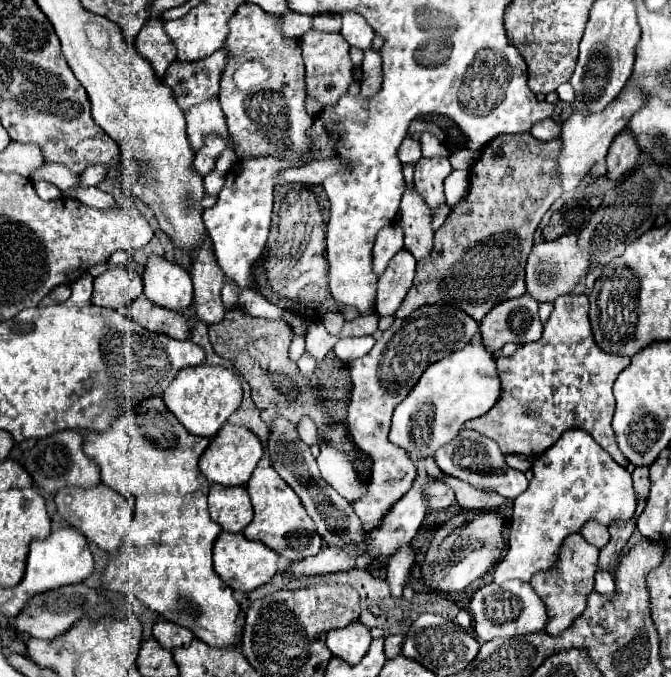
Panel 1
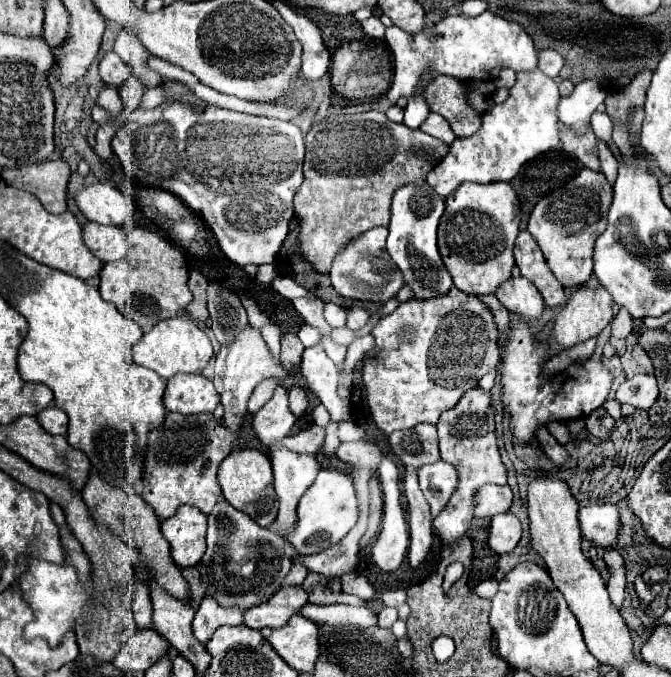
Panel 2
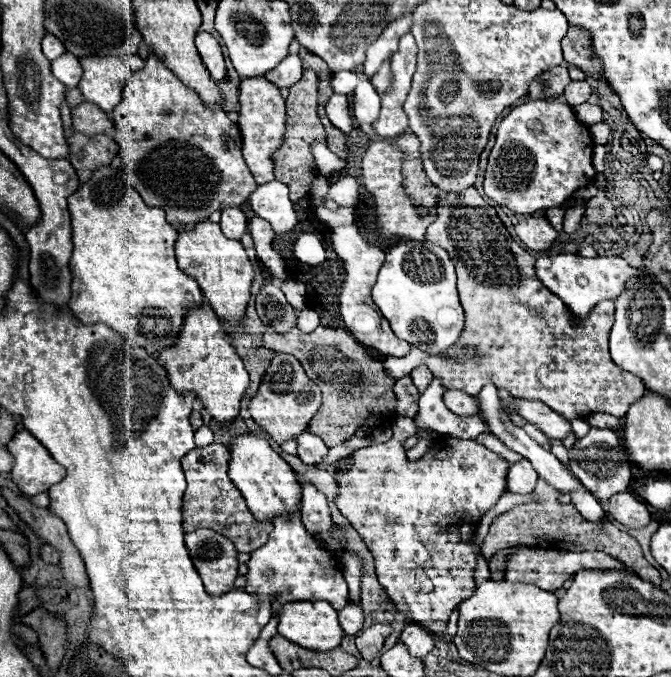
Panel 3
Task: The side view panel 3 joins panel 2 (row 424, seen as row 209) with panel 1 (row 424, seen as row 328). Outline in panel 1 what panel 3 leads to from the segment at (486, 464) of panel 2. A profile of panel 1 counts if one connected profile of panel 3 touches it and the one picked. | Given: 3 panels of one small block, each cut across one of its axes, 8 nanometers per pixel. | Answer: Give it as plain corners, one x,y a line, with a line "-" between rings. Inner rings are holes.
584,294
580,296
558,296
554,300
554,312
550,314
548,322
544,324
544,334
540,342
524,344
516,350
514,356
500,356
496,358
500,380
502,380
502,400
486,412
486,416
480,416
476,420
470,420
464,424
468,430
476,430
488,438
492,438
502,454
520,454
526,458
538,458
542,452
546,452
566,430
578,428
590,432
590,436
620,464
628,466
626,456
616,446
614,432
610,428
610,416
614,416
614,394
612,386
618,374
630,364
626,356
610,356
608,352
602,352
592,338
590,322
588,322
588,298

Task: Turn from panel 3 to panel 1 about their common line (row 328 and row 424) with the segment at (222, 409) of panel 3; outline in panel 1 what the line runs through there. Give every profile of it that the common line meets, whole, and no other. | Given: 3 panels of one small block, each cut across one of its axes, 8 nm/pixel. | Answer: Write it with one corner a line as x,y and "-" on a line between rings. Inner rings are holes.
202,364
198,368
184,368
182,372
178,372
170,388
166,388
162,400
188,432
196,436
214,438
216,432
226,424
230,414
238,410
242,402
242,386
232,370

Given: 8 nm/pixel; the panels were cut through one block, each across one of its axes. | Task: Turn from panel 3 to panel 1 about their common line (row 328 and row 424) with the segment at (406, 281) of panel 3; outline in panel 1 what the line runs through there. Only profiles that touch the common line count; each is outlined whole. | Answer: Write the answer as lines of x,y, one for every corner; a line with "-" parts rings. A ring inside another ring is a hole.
476,334
462,350
452,352
438,364
426,368
418,384
396,406
392,416
390,440
416,460
424,460
434,454
442,444
448,444
472,418
484,416
500,398
500,378
496,368
496,356
484,346
482,336

